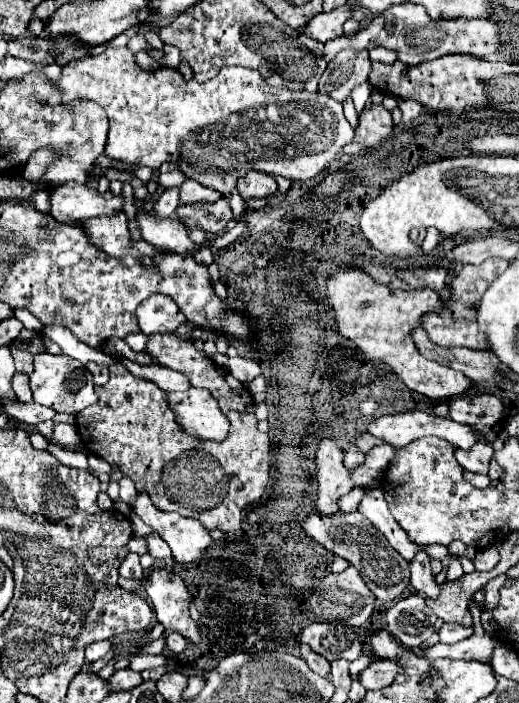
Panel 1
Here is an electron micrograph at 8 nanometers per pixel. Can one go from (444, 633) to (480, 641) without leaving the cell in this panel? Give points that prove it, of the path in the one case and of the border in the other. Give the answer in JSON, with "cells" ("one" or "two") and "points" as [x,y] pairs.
{"cells":"two","points":[[440,643],[454,644],[469,639],[474,634],[474,628],[472,627]]}

